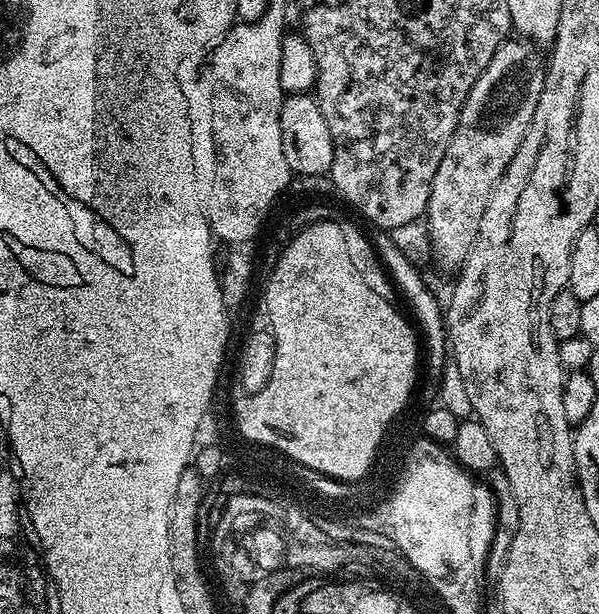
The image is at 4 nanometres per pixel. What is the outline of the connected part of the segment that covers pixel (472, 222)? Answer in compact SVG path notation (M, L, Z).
M508 38L498 47L496 54L492 54L492 62L488 62L484 74L476 78L460 110L452 142L448 142L444 158L440 158L440 170L436 170L436 178L432 178L432 190L424 217L434 260L442 268L457 270L466 261L466 255L472 250L472 242L480 230L480 218L484 218L492 190L512 162L516 150L520 150L520 142L536 114L536 102L540 102L540 94L546 81L544 56L538 52L541 52L539 45L525 38Z

